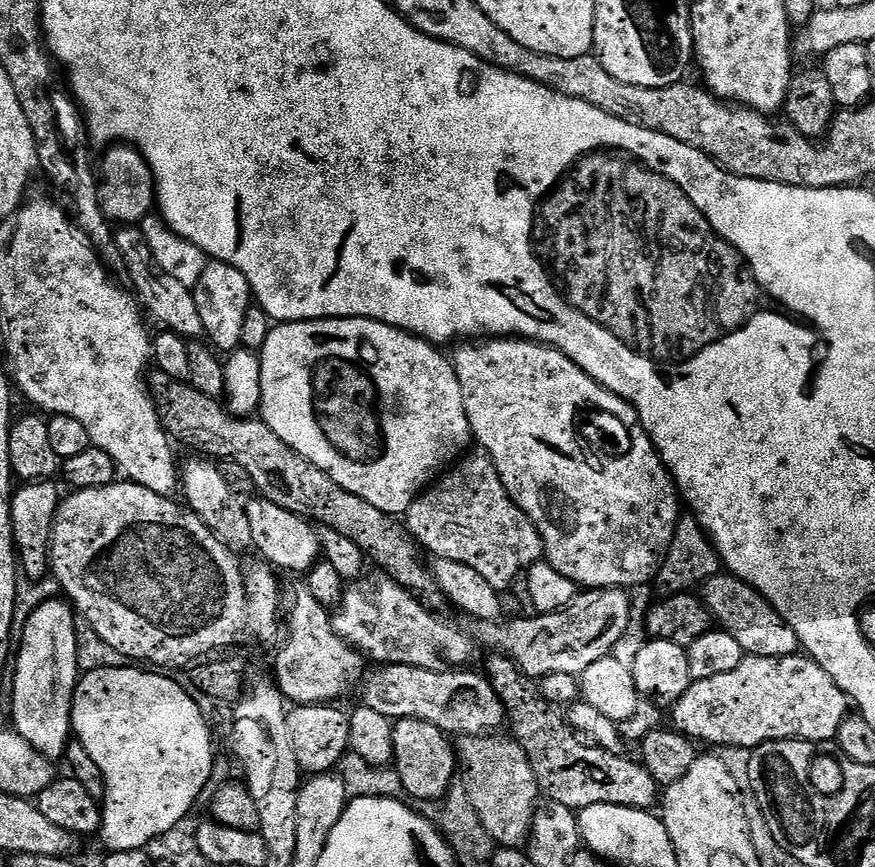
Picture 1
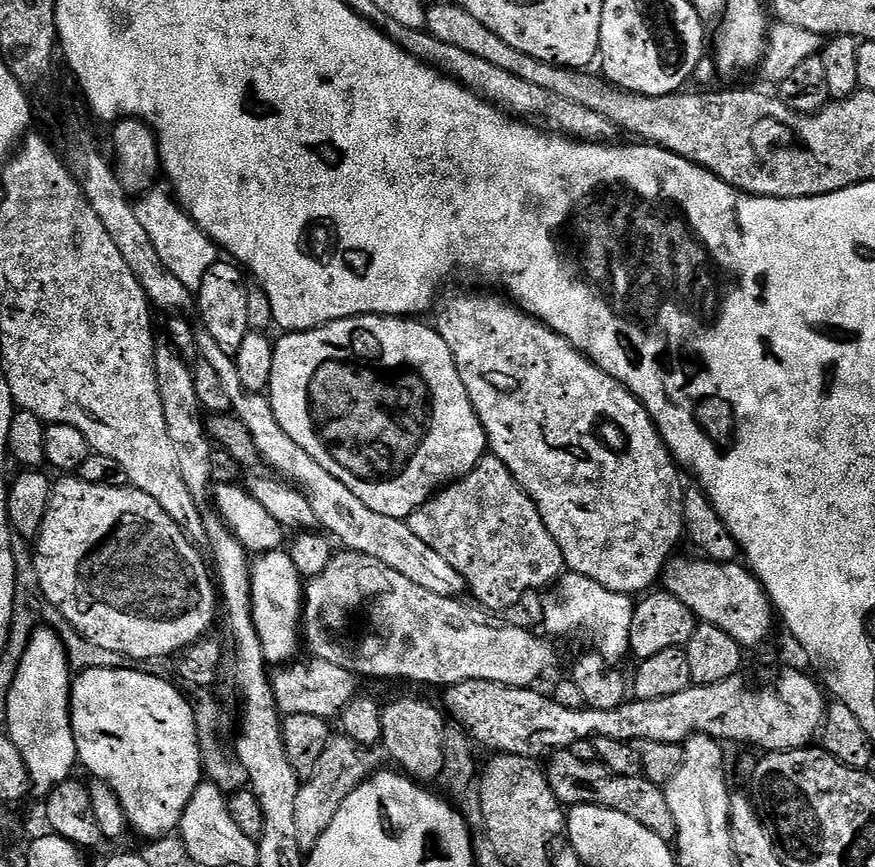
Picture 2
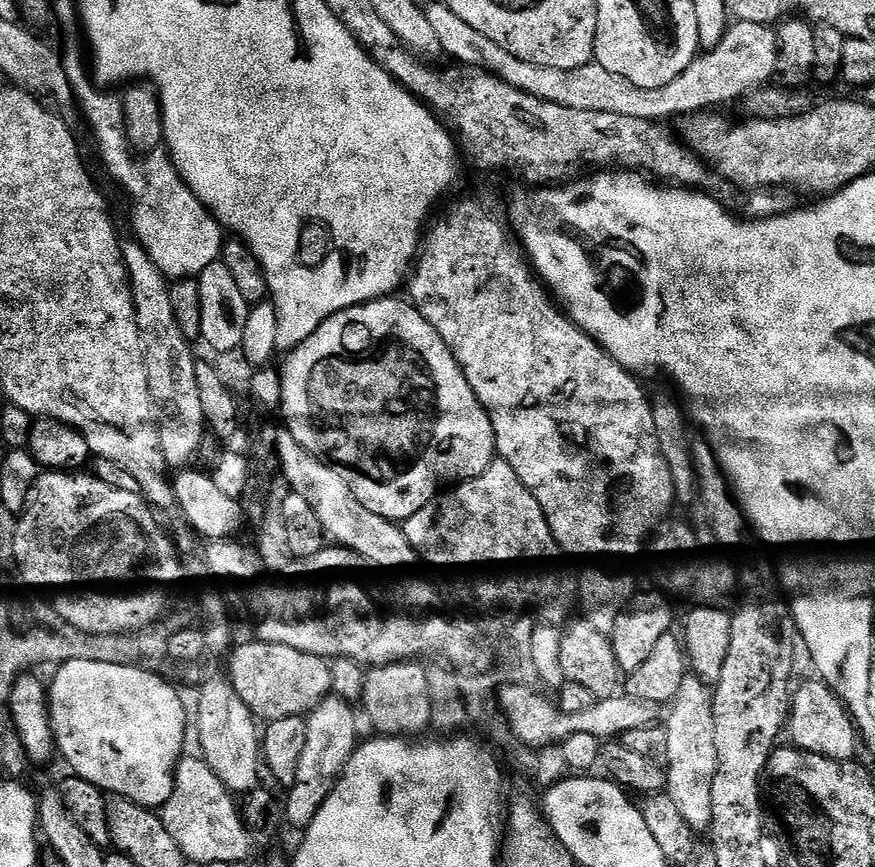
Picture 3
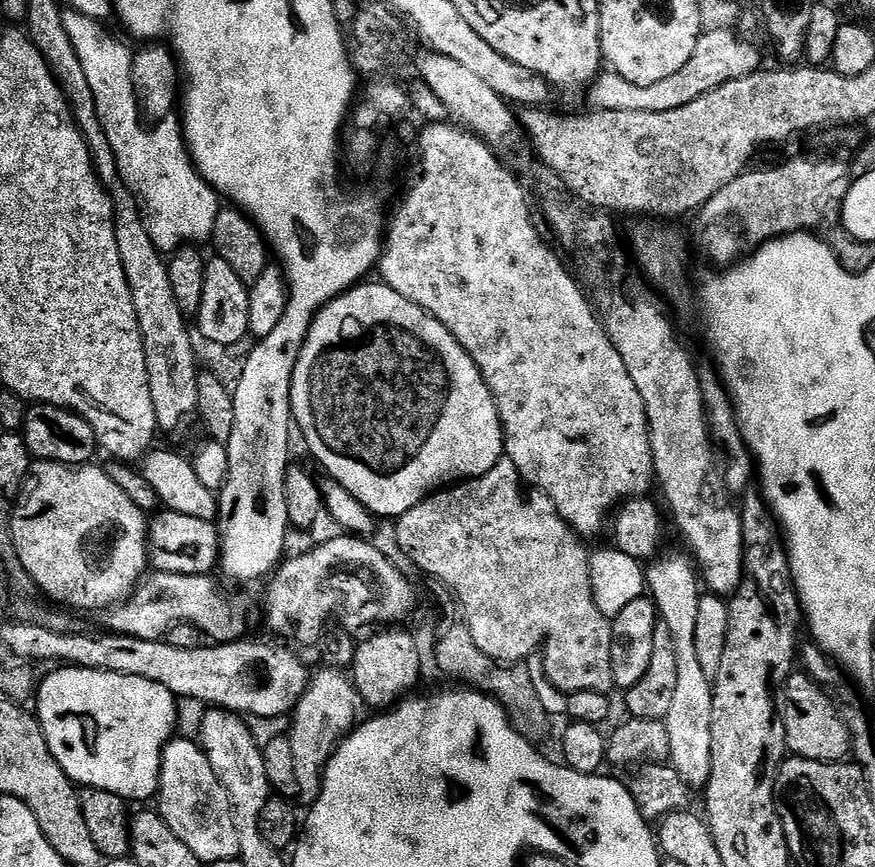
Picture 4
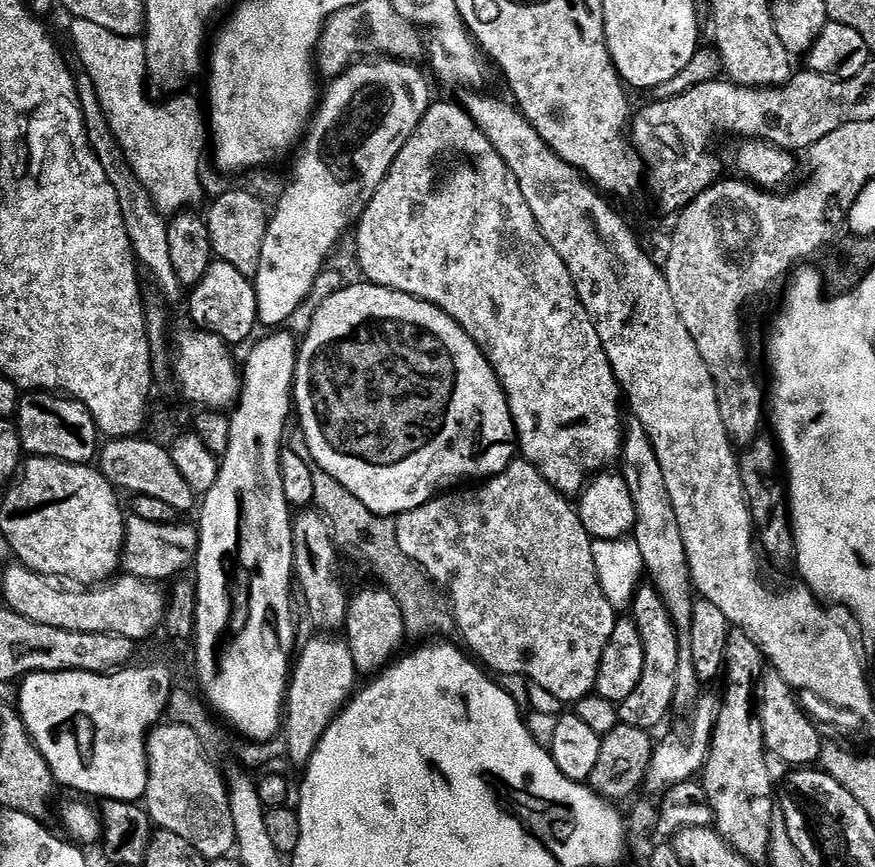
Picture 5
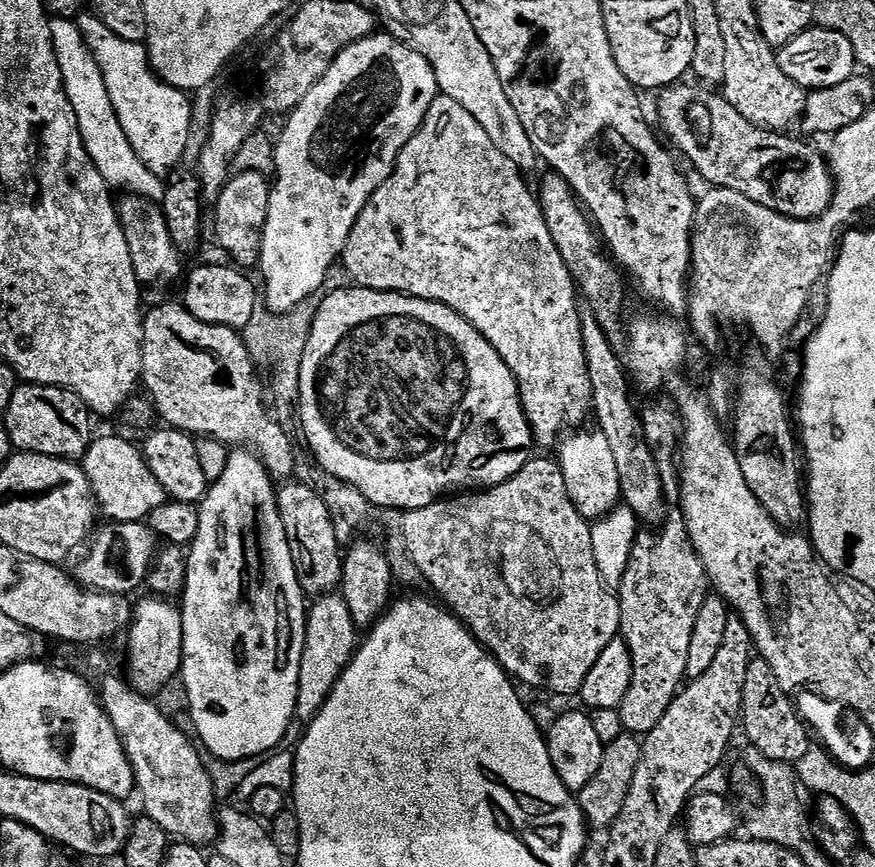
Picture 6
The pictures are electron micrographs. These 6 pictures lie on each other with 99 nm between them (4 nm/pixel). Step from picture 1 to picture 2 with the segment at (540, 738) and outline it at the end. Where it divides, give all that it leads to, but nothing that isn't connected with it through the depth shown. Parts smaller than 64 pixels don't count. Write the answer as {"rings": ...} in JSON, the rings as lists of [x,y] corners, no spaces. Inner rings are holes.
{"rings":[[[556,750],[547,757],[546,775],[548,785],[554,790],[561,805],[574,804],[602,804],[607,808],[614,808],[642,822],[650,830],[654,830],[663,840],[669,842],[676,839],[674,814],[666,802],[663,787],[655,784],[643,774],[618,773],[601,764],[599,760],[587,760],[570,750]]]}

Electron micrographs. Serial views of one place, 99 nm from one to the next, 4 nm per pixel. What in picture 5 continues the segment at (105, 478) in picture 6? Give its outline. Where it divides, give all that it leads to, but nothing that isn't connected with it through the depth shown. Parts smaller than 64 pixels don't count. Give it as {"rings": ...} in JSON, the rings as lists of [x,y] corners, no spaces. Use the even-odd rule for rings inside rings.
{"rings":[[[112,438],[99,449],[98,467],[112,483],[112,487],[121,493],[132,492],[133,497],[162,498],[162,502],[174,506],[178,514],[184,514],[192,507],[195,509],[198,504],[198,493],[192,489],[190,482],[186,482],[186,478],[182,478],[178,466],[174,466],[171,451],[151,438],[140,439]]]}

